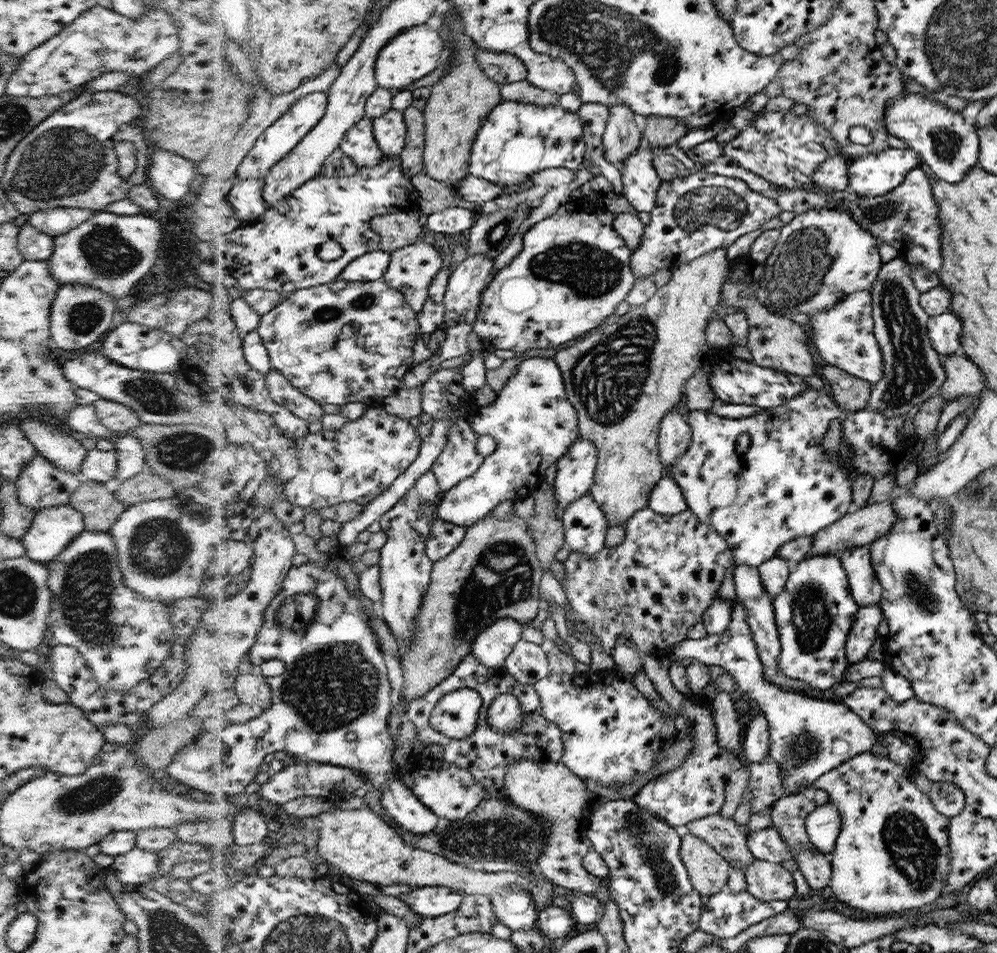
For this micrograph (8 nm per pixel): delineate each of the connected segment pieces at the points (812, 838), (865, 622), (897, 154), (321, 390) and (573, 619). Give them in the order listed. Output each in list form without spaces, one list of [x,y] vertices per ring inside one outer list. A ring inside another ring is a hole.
[[[829,800],[807,814],[805,829],[809,842],[813,844],[814,848],[830,858],[842,825],[841,814],[837,806]]]
[[[860,606],[854,620],[853,629],[850,630],[846,654],[850,663],[863,661],[875,639],[876,631],[882,622],[883,616],[880,606]]]
[[[887,149],[849,160],[848,192],[882,196],[900,186],[911,169],[921,166],[920,155],[912,150]]]
[[[340,278],[340,280],[331,284],[324,284],[291,293],[281,305],[278,305],[272,312],[263,316],[258,331],[269,348],[276,371],[280,371],[286,375],[302,392],[305,392],[308,396],[311,396],[323,405],[342,405],[350,404],[351,402],[364,402],[364,400],[370,399],[383,401],[386,397],[394,395],[398,390],[403,388],[405,376],[416,365],[415,354],[417,342],[419,341],[419,332],[421,332],[421,322],[419,312],[414,310],[406,295],[402,291],[389,286],[385,278],[374,282],[351,282]]]
[[[648,507],[632,515],[623,527],[626,536],[619,546],[606,547],[595,558],[572,552],[568,559],[562,562],[565,566],[565,573],[567,574],[565,580],[560,580],[560,582],[569,602],[569,610],[565,612],[566,625],[569,628],[568,633],[577,638],[575,636],[576,633],[574,633],[574,628],[576,626],[586,626],[592,634],[599,638],[599,643],[602,643],[603,649],[606,650],[609,656],[611,656],[612,649],[618,645],[616,644],[616,637],[622,634],[622,636],[626,636],[627,639],[633,640],[637,644],[637,648],[634,648],[634,650],[642,658],[646,653],[650,653],[653,657],[668,657],[677,642],[684,641],[688,638],[688,629],[702,622],[707,608],[713,604],[713,600],[715,600],[715,596],[717,596],[719,588],[722,586],[722,580],[724,580],[726,572],[734,567],[734,555],[724,536],[717,530],[714,530],[714,527],[710,527],[710,524],[702,523],[689,509],[684,510],[680,514],[662,515],[656,511],[652,511]]]

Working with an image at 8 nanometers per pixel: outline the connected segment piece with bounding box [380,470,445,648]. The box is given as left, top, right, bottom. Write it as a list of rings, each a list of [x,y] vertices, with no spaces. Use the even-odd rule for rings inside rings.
[[[429,470],[416,482],[416,487],[398,502],[380,522],[383,531],[388,534],[388,544],[382,550],[382,584],[384,589],[383,610],[385,623],[405,648],[413,648],[418,617],[422,613],[425,598],[433,584],[433,572],[436,562],[428,556],[428,538],[432,536],[430,520],[420,516],[426,502],[442,502],[445,493],[433,470]]]

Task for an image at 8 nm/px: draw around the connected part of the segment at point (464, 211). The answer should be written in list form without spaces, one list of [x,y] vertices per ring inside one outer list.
[[[453,206],[448,210],[430,215],[428,219],[428,226],[431,230],[462,238],[474,223],[473,209],[461,206]]]

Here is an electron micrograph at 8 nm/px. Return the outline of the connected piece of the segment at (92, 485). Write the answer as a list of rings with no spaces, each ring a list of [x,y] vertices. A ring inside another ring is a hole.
[[[83,479],[70,497],[69,504],[82,514],[86,531],[109,532],[126,506],[118,501],[104,483]]]

